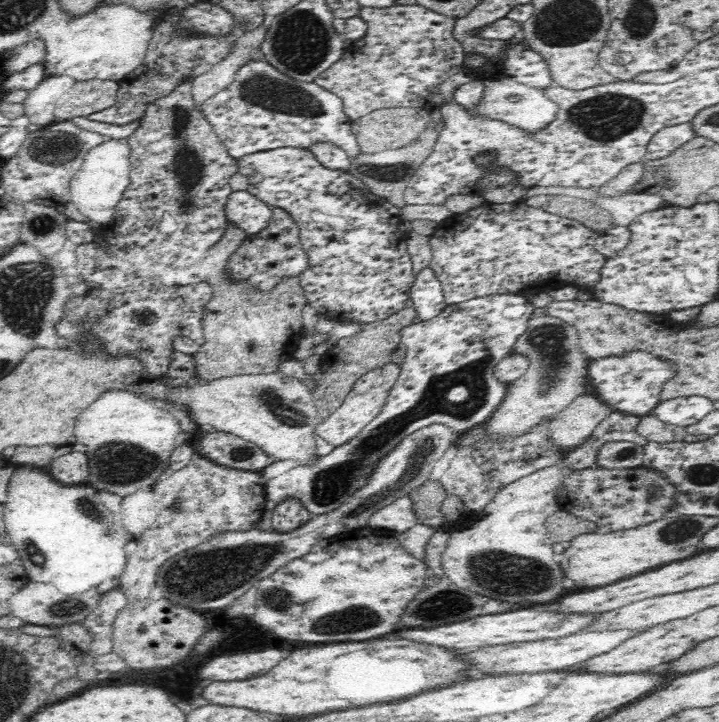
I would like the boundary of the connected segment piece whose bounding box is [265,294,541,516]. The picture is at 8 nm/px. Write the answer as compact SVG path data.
M520 294L486 295L461 304L448 305L437 318L418 321L398 332L401 340L398 354L401 373L390 389L380 414L346 444L322 450L313 464L283 468L266 476L265 506L268 513L289 497L297 498L314 516L326 514L342 506L349 496L362 488L379 460L396 448L406 436L434 424L449 427L462 436L489 420L504 400L507 390L507 384L494 377L494 367L513 353L517 338L527 332L527 323L540 312L540 303L540 298Z

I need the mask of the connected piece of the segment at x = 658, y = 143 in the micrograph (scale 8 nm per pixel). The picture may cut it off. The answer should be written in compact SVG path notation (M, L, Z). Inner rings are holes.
M682 123L676 126L660 129L651 139L647 146L644 159L658 160L670 156L676 148L684 142L696 137L692 123Z

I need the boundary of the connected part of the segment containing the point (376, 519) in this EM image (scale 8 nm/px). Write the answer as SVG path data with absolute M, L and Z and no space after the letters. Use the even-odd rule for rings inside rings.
M408 497L396 498L384 508L376 510L367 521L367 526L390 530L395 533L406 532L416 526L417 518Z

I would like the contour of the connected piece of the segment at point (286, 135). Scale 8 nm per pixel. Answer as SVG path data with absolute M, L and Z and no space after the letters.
M257 54L238 68L232 84L199 109L235 159L284 146L309 150L316 142L339 146L350 160L361 152L358 139L351 131L352 120L344 112L340 98L315 81L302 82L282 74Z

